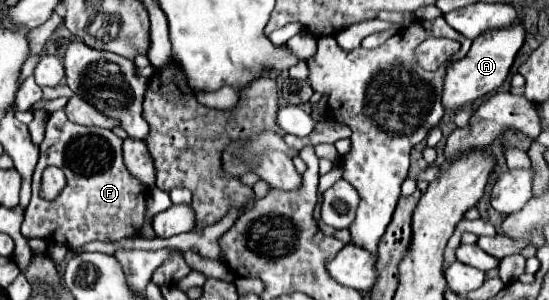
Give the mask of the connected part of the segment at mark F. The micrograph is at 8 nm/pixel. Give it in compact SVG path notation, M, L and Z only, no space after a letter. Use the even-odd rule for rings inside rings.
M53 112L47 122L45 138L41 142L41 158L33 172L33 196L25 210L21 234L25 238L53 238L65 244L73 254L93 240L123 240L139 236L145 222L145 188L133 178L121 154L123 140L105 128L91 128L73 124L63 112ZM45 166L59 166L65 172L67 186L57 200L47 202L39 198L41 172Z

